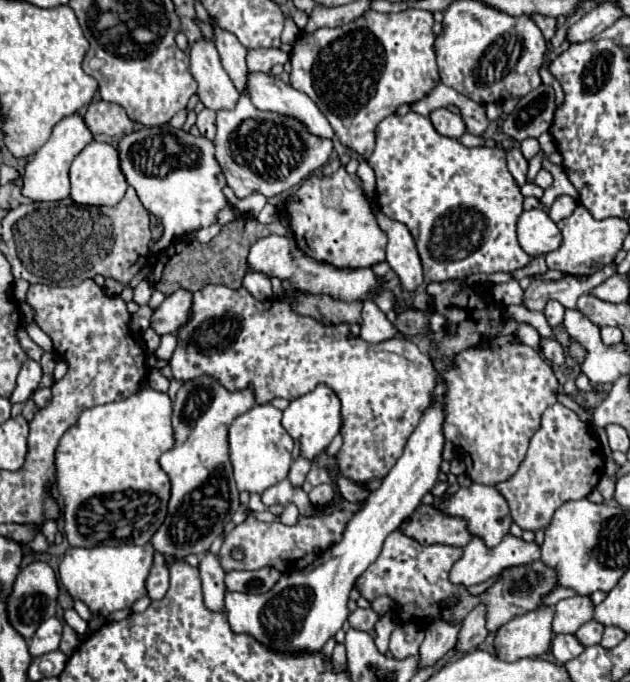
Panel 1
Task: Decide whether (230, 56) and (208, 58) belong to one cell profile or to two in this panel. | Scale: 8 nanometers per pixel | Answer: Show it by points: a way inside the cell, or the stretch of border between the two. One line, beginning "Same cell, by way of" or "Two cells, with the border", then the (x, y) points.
Two cells, with the border (213, 42), (218, 50), (223, 68), (227, 71), (233, 84), (235, 84), (235, 88), (241, 93)

